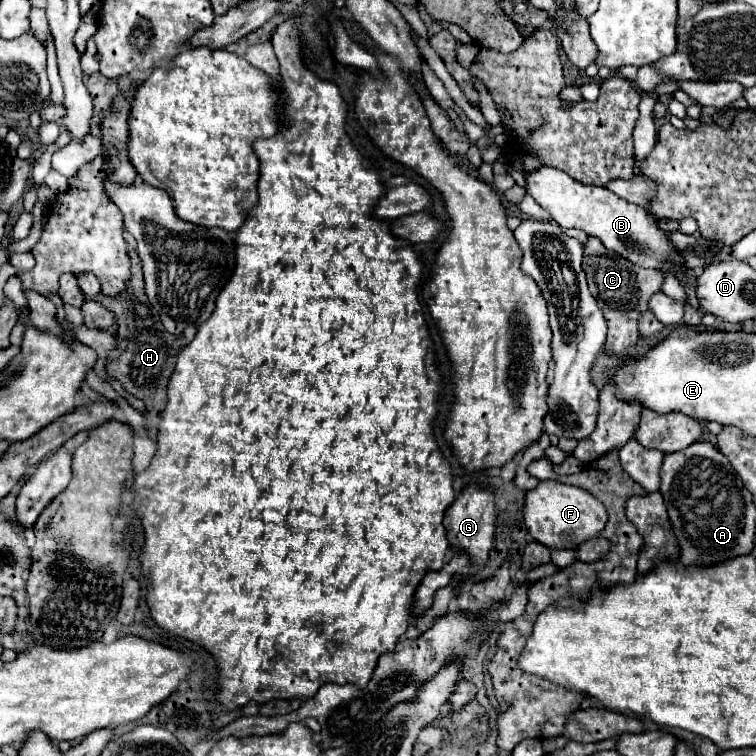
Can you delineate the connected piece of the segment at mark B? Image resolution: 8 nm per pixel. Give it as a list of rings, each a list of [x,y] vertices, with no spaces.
[[[540,168],[534,174],[526,174],[528,192],[534,196],[534,200],[552,214],[554,222],[560,228],[580,228],[590,236],[598,236],[602,244],[614,252],[618,252],[622,258],[644,266],[644,268],[656,268],[664,274],[674,272],[678,282],[686,288],[688,302],[698,308],[696,300],[696,282],[686,280],[686,262],[680,256],[680,252],[668,242],[668,234],[660,230],[658,222],[650,216],[650,212],[638,204],[630,204],[616,194],[612,194],[608,188],[600,186],[584,186],[576,180],[572,180],[566,172],[556,168]]]

